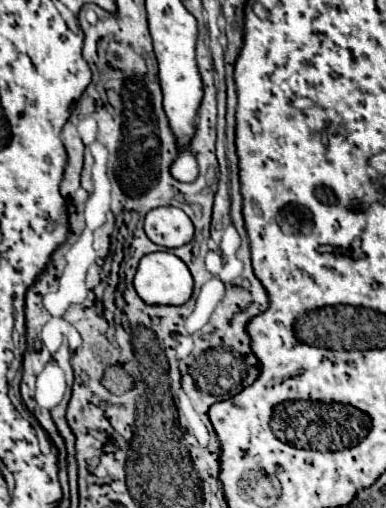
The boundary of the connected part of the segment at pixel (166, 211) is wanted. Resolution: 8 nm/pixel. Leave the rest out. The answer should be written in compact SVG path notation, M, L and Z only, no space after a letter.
M157 207L145 217L147 237L163 247L181 247L193 239L193 223L179 207Z

